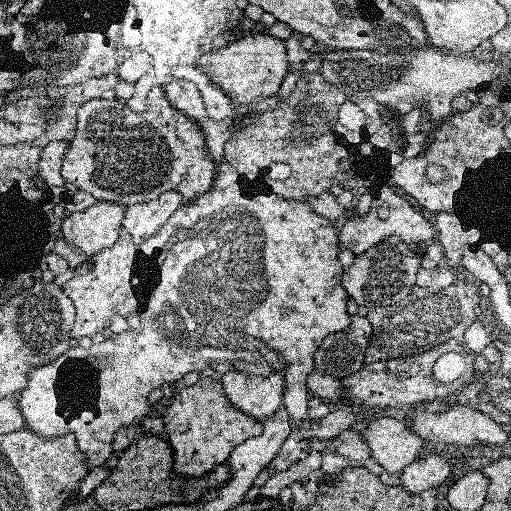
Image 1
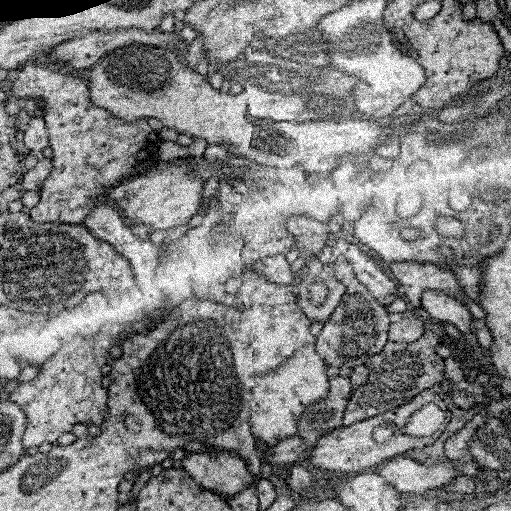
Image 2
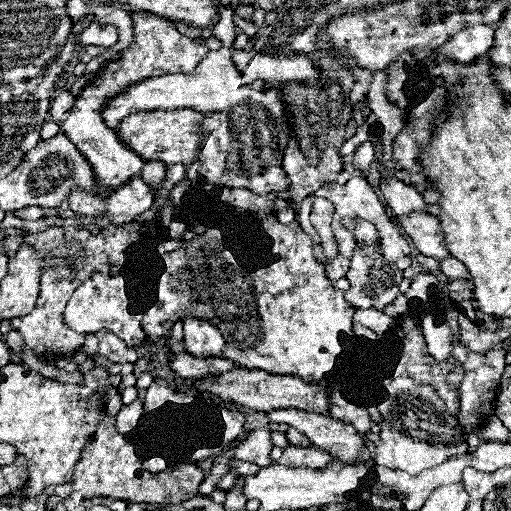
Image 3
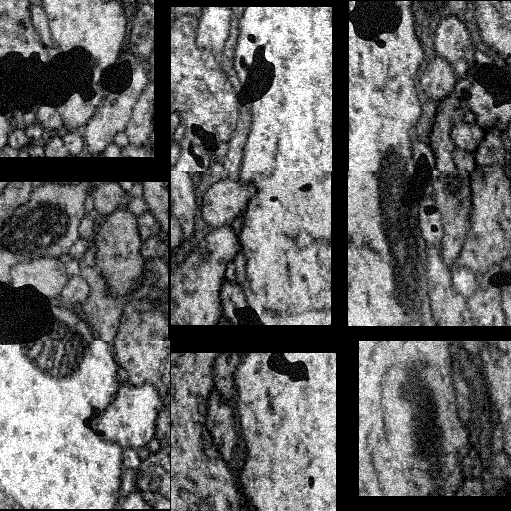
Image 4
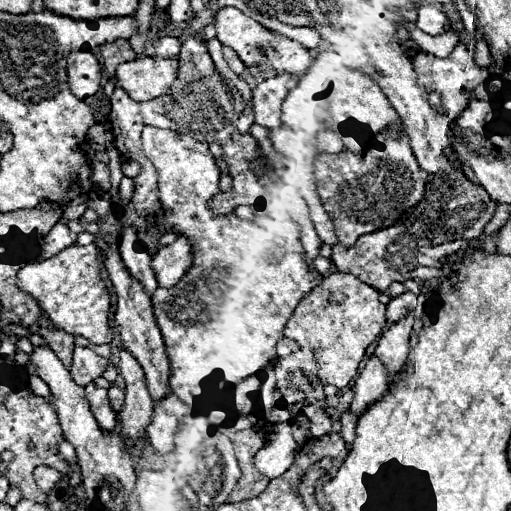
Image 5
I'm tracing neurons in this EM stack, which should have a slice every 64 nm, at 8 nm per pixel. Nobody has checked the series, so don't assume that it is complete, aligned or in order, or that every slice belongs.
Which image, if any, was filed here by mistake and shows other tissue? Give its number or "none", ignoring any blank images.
4

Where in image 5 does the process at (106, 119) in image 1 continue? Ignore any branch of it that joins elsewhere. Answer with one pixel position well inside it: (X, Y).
(263, 50)

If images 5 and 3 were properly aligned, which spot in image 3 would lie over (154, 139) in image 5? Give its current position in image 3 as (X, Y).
(73, 318)

